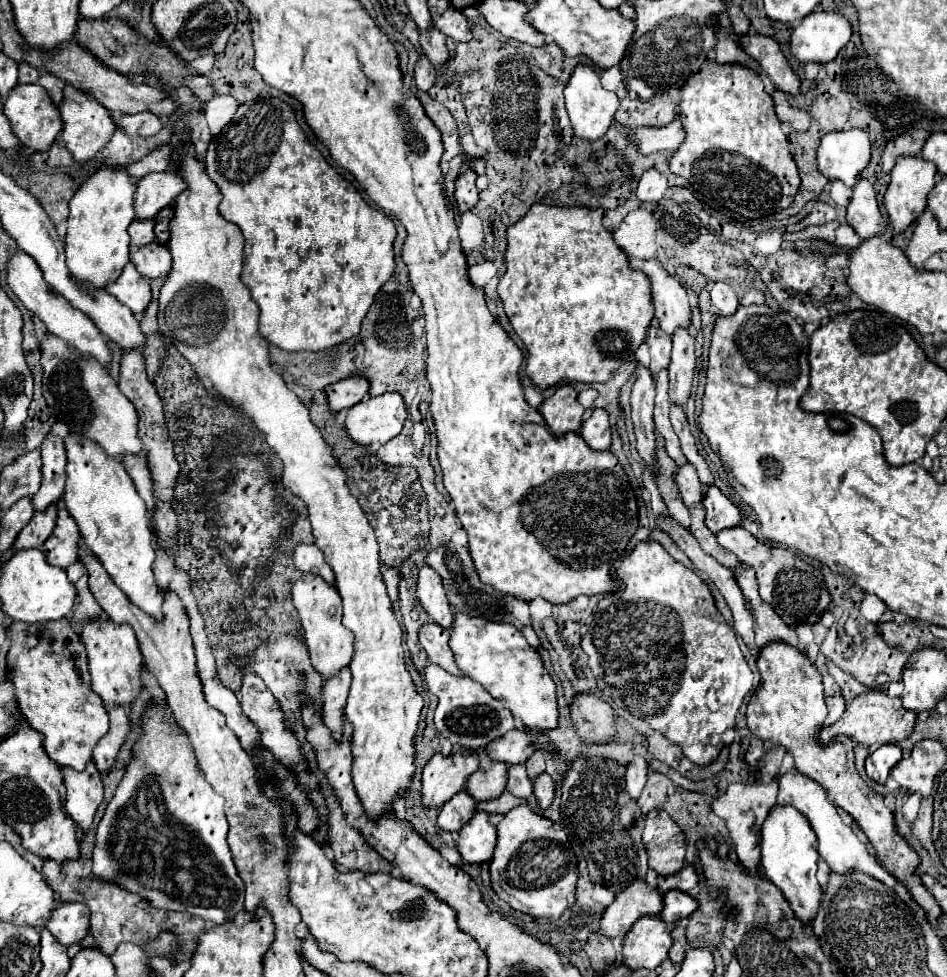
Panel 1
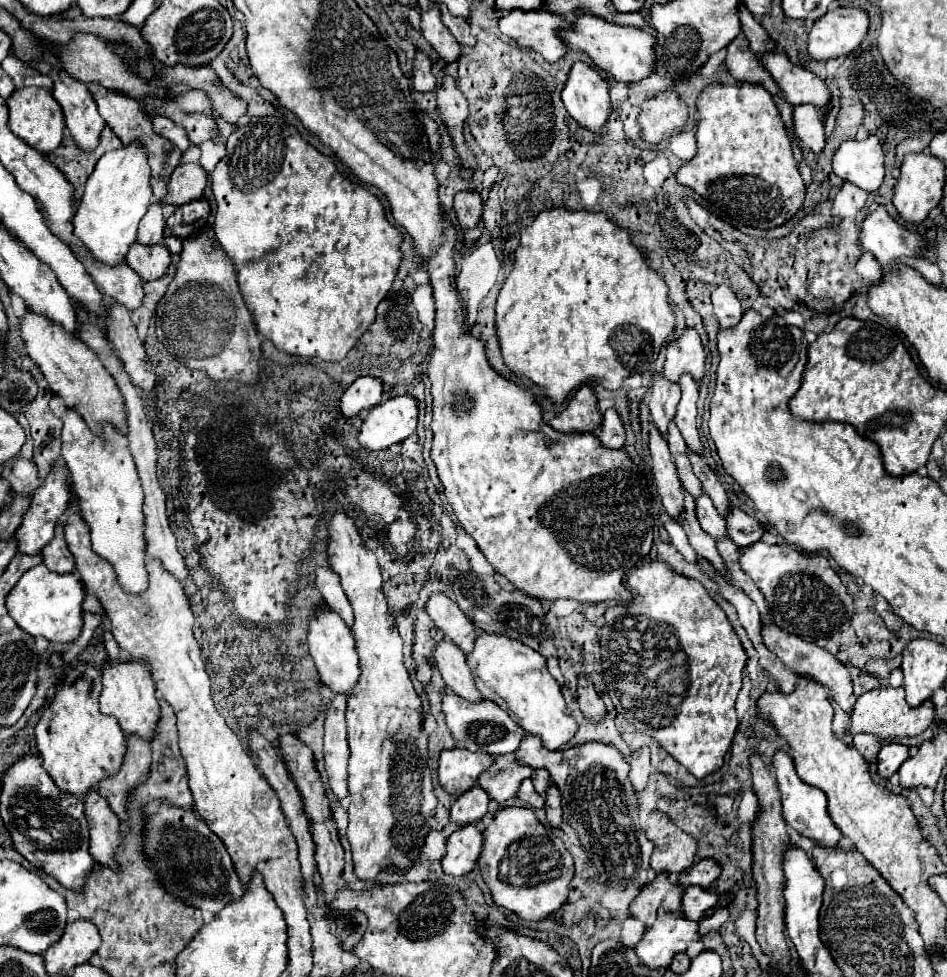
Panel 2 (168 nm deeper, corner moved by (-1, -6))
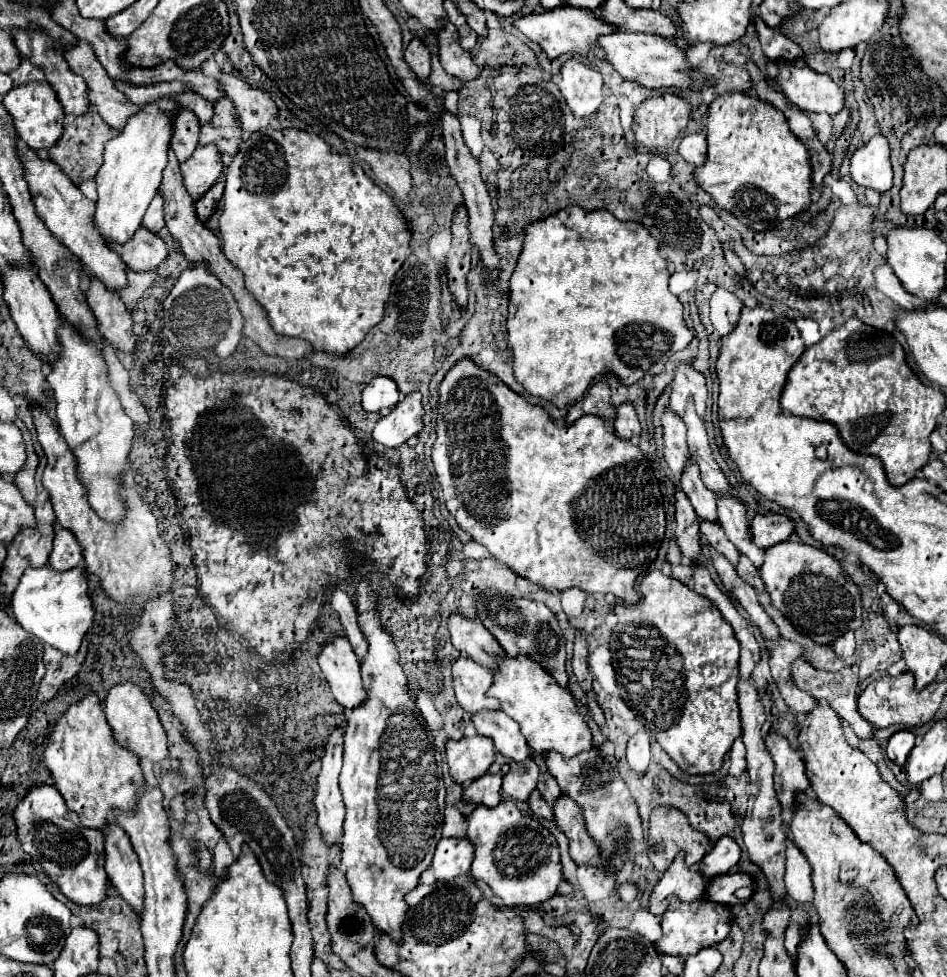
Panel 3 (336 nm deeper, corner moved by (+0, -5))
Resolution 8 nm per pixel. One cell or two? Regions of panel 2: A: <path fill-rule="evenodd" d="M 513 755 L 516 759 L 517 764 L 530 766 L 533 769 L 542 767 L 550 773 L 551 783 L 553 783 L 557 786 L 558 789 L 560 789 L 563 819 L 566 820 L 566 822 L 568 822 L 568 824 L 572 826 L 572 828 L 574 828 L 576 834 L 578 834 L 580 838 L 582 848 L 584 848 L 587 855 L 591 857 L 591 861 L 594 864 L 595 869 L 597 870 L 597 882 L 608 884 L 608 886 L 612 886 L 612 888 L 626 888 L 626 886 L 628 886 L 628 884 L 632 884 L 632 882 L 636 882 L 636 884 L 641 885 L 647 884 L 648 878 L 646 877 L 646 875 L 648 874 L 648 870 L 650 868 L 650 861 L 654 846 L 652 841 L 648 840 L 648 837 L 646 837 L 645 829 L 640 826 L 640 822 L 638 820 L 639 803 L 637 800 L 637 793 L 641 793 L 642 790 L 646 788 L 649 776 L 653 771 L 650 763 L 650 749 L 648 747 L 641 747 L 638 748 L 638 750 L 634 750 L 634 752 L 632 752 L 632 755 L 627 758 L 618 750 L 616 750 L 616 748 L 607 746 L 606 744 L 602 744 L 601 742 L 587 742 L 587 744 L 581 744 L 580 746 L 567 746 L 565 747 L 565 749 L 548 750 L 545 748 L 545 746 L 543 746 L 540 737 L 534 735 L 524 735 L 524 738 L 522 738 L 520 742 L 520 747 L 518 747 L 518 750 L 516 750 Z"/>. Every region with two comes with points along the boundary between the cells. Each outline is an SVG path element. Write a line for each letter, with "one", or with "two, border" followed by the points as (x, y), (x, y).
A: two, border (628, 758), (628, 779), (636, 793)

